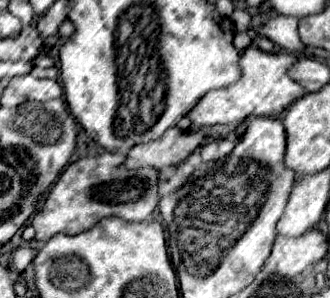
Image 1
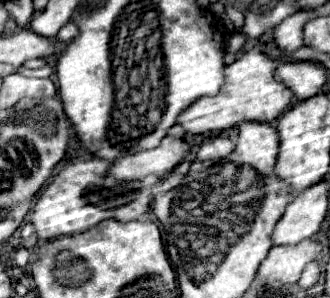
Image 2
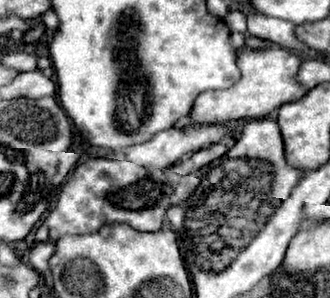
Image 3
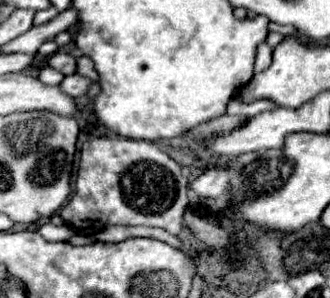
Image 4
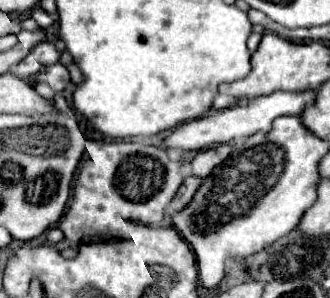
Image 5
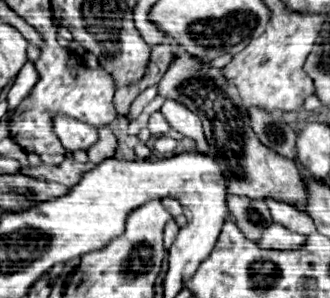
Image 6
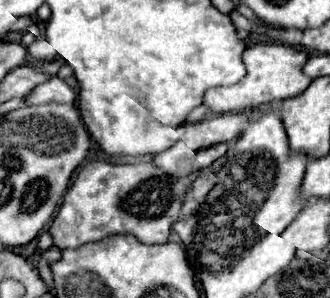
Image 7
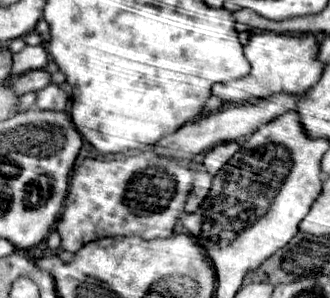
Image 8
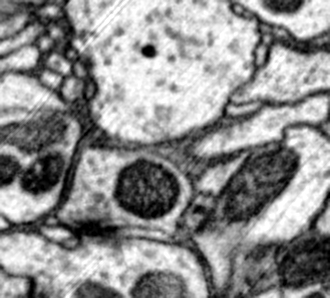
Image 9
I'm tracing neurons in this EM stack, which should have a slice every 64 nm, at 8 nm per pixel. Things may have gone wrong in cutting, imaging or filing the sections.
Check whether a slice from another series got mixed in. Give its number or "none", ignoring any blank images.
6

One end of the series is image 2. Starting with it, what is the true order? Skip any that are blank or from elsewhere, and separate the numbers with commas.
2, 1, 3, 7, 8, 5, 9, 4

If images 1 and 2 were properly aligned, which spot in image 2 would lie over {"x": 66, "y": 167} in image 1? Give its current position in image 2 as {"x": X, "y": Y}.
{"x": 64, "y": 166}

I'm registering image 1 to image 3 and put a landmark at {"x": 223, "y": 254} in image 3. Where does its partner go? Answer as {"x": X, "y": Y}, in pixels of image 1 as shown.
{"x": 214, "y": 251}

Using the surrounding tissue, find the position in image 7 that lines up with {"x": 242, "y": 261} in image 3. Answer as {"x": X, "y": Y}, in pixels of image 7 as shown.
{"x": 247, "y": 267}

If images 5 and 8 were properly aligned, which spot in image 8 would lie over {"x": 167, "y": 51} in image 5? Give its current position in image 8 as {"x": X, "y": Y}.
{"x": 162, "y": 59}

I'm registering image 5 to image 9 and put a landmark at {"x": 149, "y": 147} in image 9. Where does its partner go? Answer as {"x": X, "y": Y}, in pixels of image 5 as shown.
{"x": 144, "y": 136}

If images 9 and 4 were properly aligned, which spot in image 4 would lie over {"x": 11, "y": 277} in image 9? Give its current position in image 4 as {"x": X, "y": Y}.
{"x": 11, "y": 278}

